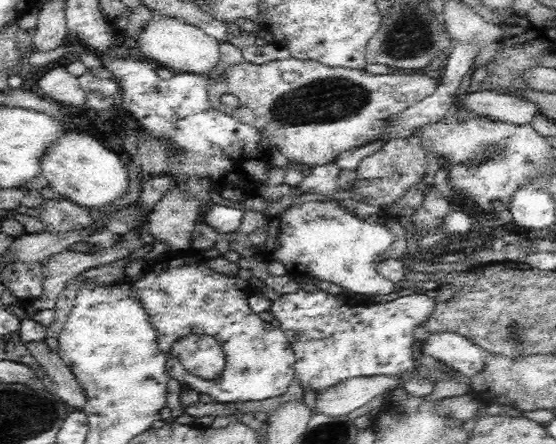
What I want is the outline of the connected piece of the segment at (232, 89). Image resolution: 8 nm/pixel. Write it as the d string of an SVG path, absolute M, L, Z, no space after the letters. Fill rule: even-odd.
M290 57L283 60L271 60L264 64L243 60L225 68L217 79L208 79L206 83L209 104L217 111L225 112L239 123L254 127L268 141L271 148L277 149L290 162L301 163L309 167L334 163L340 153L373 142L384 121L405 109L415 106L427 97L434 95L441 85L441 78L416 73L370 74L365 69L330 68L319 61ZM235 95L237 105L227 107L221 97Z

